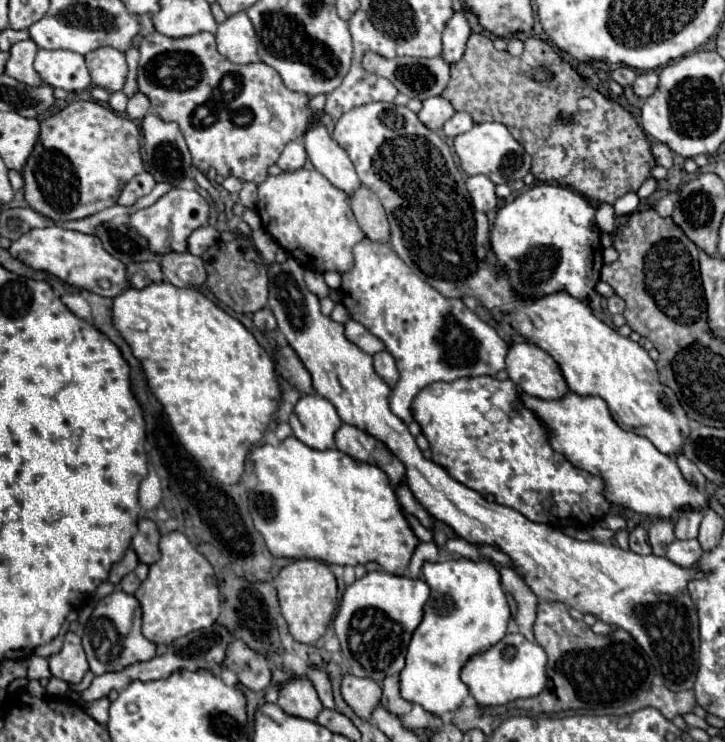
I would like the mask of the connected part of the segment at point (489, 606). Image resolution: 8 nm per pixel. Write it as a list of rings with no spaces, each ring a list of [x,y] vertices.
[[[488,558],[424,562],[422,572],[430,586],[430,598],[408,646],[406,668],[400,672],[400,694],[408,702],[422,704],[432,714],[444,714],[454,712],[468,696],[468,688],[460,680],[460,670],[472,654],[490,648],[506,634],[510,608],[500,572]]]

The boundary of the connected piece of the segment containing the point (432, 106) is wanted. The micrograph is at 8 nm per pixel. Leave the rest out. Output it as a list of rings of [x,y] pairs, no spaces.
[[[434,96],[434,98],[424,100],[424,106],[418,112],[418,118],[428,130],[440,130],[444,122],[452,118],[454,112],[456,110],[452,108],[452,104],[448,104],[448,100],[444,100],[442,96]]]

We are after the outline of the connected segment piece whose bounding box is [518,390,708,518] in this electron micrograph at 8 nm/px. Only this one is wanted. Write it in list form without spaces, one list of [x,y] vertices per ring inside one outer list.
[[[518,390],[518,398],[544,424],[556,452],[576,468],[602,478],[608,502],[656,518],[670,518],[684,504],[690,504],[692,510],[704,510],[708,506],[704,492],[682,478],[674,458],[656,450],[648,438],[622,430],[602,398],[568,392],[558,400],[542,400],[522,390]]]

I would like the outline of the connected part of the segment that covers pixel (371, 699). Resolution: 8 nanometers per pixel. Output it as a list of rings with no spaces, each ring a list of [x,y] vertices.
[[[346,674],[342,680],[342,696],[344,700],[348,700],[348,704],[358,716],[364,716],[364,720],[370,720],[372,710],[380,702],[382,686],[370,678],[358,678],[358,676]]]

